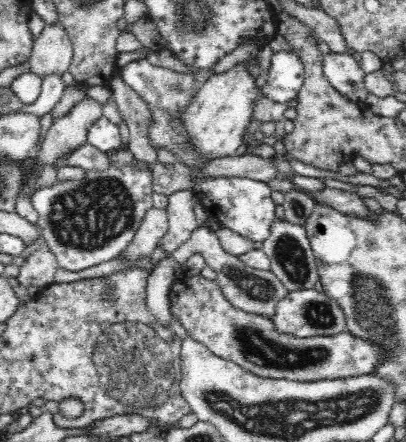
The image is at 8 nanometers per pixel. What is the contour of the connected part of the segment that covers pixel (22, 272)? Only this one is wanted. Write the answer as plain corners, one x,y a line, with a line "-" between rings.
45,245
24,260
19,267
17,279
26,288
34,285
43,290
48,285
55,283
54,273
58,268
56,256

